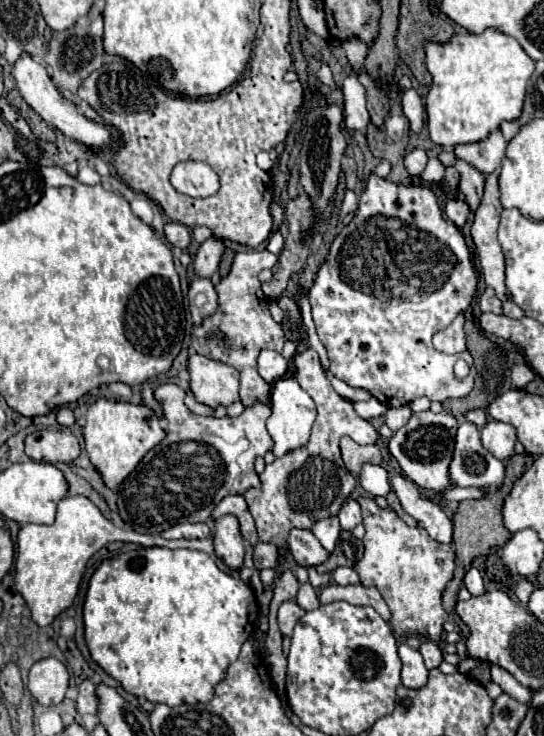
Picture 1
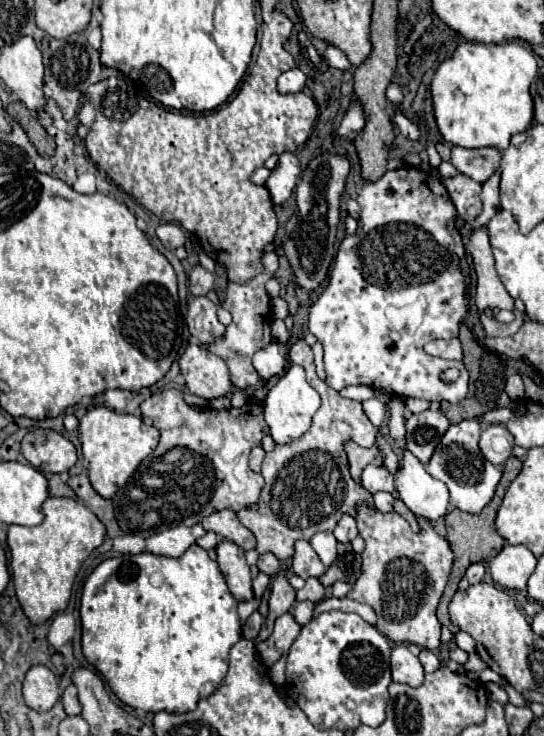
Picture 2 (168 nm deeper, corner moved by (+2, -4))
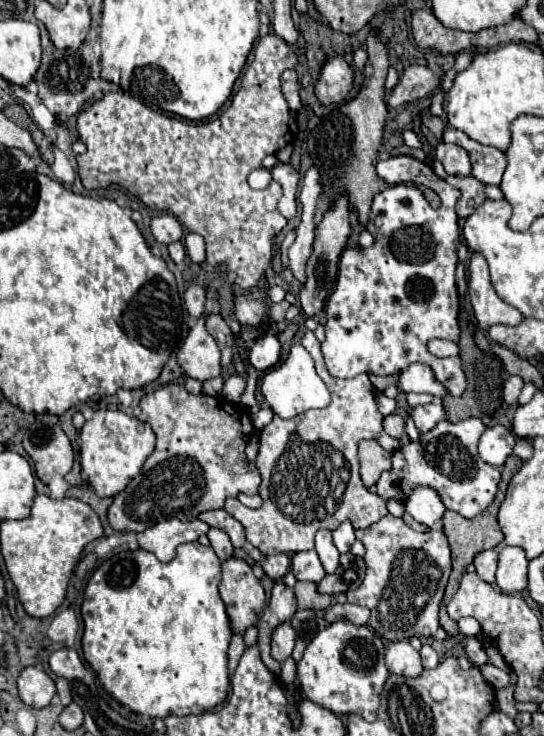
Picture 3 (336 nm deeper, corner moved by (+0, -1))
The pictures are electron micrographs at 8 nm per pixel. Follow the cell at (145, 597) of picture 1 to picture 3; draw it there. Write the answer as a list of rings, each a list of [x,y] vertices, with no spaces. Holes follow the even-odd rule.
[[[198,541],[180,545],[176,557],[170,563],[160,563],[152,553],[148,553],[144,549],[136,549],[136,551],[122,551],[122,553],[108,557],[92,573],[92,577],[86,585],[82,603],[84,659],[96,671],[102,687],[110,695],[114,695],[122,705],[130,707],[134,713],[140,713],[140,715],[146,715],[152,719],[156,719],[156,717],[164,719],[168,715],[200,715],[204,711],[214,709],[216,705],[220,705],[226,699],[226,691],[228,691],[228,645],[232,639],[232,631],[230,631],[230,619],[226,617],[226,607],[218,595],[218,575],[222,575],[220,559],[212,551],[212,547],[204,547]]]

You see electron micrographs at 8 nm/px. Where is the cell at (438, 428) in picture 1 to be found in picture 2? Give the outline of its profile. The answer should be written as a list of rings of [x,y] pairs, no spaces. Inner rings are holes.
[[[426,410],[420,414],[412,414],[406,420],[406,438],[404,450],[412,452],[422,464],[428,464],[434,450],[438,448],[440,438],[450,428],[448,418],[440,410]]]

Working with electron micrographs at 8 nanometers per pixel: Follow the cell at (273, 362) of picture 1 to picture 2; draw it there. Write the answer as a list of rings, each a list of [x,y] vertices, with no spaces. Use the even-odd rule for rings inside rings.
[[[272,342],[266,348],[258,350],[252,358],[256,372],[262,376],[262,380],[270,380],[272,376],[280,376],[286,368],[286,346]]]

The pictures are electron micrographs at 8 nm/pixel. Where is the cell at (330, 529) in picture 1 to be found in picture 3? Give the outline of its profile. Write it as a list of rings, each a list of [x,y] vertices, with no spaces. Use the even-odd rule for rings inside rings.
[[[322,529],[316,533],[316,553],[320,557],[320,563],[324,567],[326,573],[334,573],[336,567],[338,567],[338,549],[334,549],[334,543],[332,543],[332,533]]]

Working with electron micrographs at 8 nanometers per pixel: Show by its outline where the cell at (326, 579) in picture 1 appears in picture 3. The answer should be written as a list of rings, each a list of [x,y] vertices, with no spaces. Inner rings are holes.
[[[298,581],[294,585],[294,593],[296,593],[296,601],[298,601],[300,609],[306,609],[304,605],[308,605],[312,609],[324,611],[324,609],[328,609],[332,605],[332,597],[330,595],[320,595],[316,591],[316,583],[302,583],[302,581]]]

